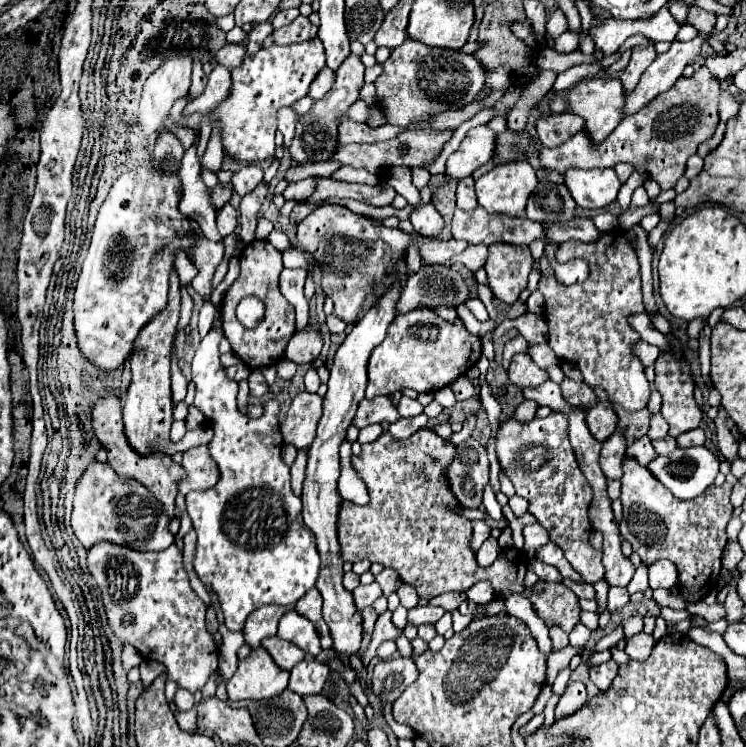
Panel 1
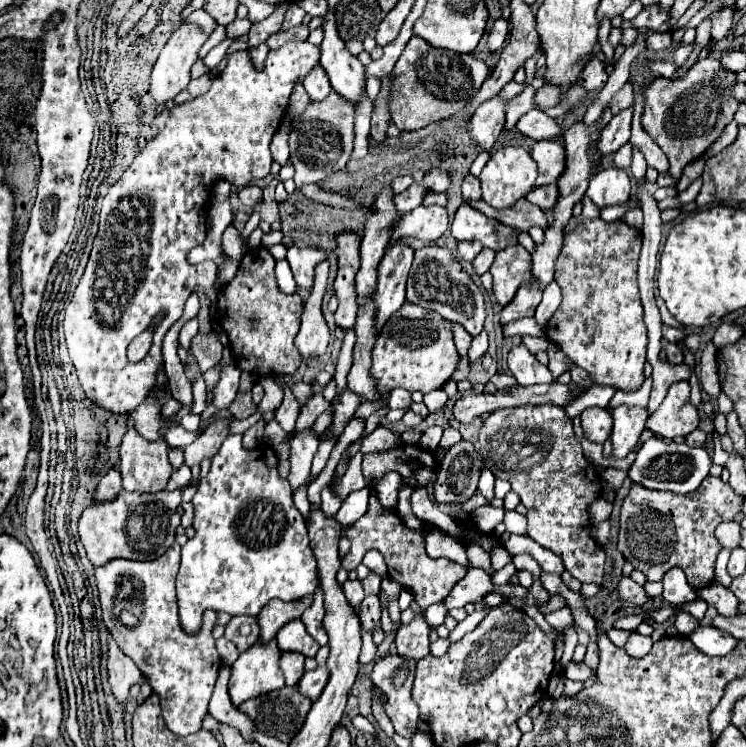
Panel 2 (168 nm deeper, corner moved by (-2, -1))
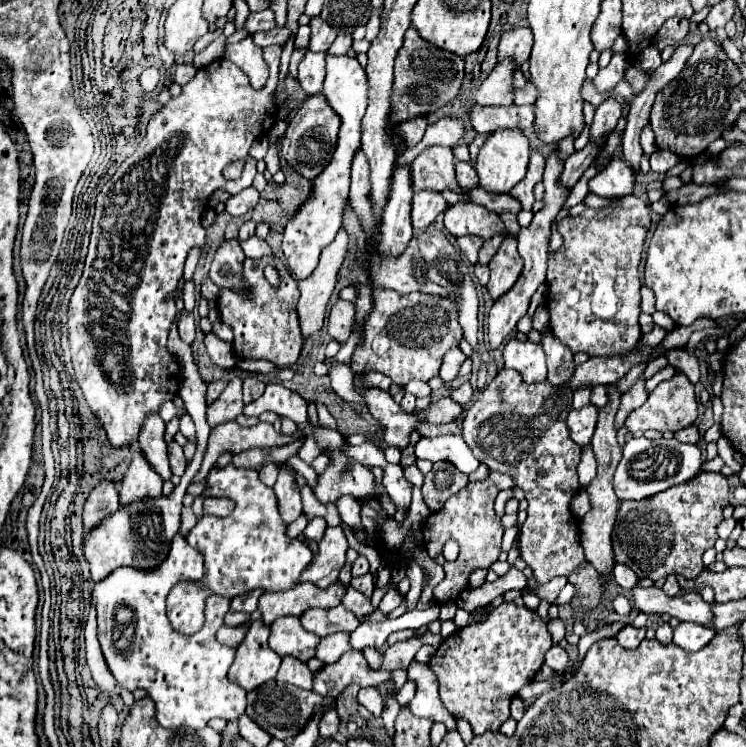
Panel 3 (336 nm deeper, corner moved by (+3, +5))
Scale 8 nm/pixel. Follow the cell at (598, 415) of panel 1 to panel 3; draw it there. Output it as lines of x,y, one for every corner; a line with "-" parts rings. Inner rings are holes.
586,405
582,409
572,409
568,415
570,439
576,445
586,447
592,439
594,429
596,429
596,419
598,419
598,409
594,405

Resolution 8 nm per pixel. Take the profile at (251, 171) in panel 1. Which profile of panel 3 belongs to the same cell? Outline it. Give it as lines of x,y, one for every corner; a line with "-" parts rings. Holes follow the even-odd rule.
248,187
244,191
240,191
238,195
232,195
228,201
226,201
226,213
230,213
232,217
240,217
240,215
246,215
248,211
252,211
258,203
258,191
254,187

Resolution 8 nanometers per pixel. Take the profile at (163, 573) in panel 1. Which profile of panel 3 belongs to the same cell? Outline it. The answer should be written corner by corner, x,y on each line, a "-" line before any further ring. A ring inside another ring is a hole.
178,533
172,541
170,553
152,573
140,573
140,569
116,569
112,577
96,583
92,589
92,597
96,601
98,611
98,641
104,655
104,661
114,675
116,683
128,691
144,689
148,697
156,703
156,719
166,729
176,727
190,727
190,729
204,729
206,723
214,717
220,719
238,719
246,709
246,691
232,681
228,681
228,669
234,661
236,649
226,647
216,641
216,631
224,625
224,615
230,609
230,599
220,595
208,597
208,617
200,633
184,635
176,633
166,617
166,597
170,589
180,581
200,581
204,575
204,559
202,555
186,543
186,539

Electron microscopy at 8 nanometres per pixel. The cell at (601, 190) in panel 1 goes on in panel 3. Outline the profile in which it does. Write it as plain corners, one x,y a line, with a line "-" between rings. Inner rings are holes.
612,159
598,175
594,175
588,183
590,191
600,195
600,197
624,197
632,195
636,185
636,173
634,169
622,161
622,159

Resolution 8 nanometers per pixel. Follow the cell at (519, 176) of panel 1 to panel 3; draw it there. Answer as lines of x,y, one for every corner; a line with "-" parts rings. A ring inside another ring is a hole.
496,129
492,135
488,135
486,143
478,153
476,173
480,179
480,187
492,193
508,193
524,177
528,157
530,157
530,143
520,129

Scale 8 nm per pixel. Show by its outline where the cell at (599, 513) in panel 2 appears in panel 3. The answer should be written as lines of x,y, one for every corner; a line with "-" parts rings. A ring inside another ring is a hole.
578,491
576,497
570,503
570,511
576,513
576,517
580,519
586,511
588,511
588,493
586,491

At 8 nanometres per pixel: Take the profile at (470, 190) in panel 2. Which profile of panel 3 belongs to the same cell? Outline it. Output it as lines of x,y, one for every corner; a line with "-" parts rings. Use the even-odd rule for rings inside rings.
456,161
456,181
462,189
472,189
478,185
478,177
476,177
476,171
470,163
464,163
464,161

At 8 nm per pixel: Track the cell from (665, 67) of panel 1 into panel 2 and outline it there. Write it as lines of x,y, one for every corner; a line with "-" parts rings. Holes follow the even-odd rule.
627,107
623,111
619,111
609,127
605,127
605,131
601,133
601,153
603,155
609,155
609,153
615,153
621,145
625,145
631,137
631,119
633,119
633,107

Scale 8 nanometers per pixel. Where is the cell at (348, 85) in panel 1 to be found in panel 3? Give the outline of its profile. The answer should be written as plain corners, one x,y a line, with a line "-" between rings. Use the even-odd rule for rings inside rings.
322,93
308,97
296,111
294,119
290,117
288,129
282,139
284,159
292,165
296,173
300,173
306,179
314,179
316,175
320,175
324,165
328,165
328,161
332,159
332,147
336,143
338,129
340,129
340,117
332,113
332,107
324,101

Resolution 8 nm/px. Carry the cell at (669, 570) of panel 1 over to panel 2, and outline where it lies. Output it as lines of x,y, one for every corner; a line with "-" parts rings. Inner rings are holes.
673,567
665,573
663,577
663,601
669,605
681,605
687,601
693,601
697,597
697,593
689,587
685,573
681,571
681,567

